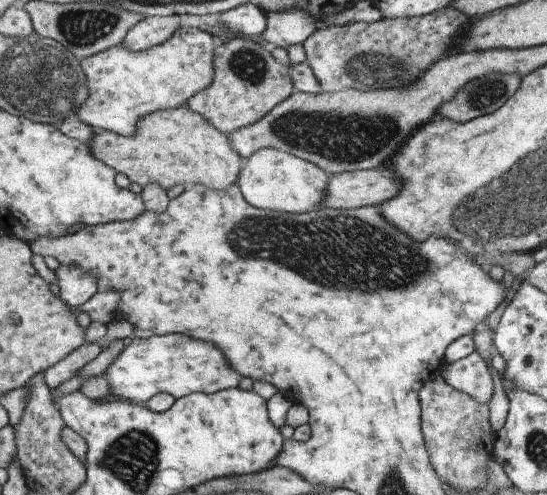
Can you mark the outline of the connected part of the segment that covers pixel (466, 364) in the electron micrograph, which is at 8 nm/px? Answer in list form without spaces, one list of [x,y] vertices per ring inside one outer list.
[[[472,351],[466,357],[446,364],[448,368],[443,378],[453,390],[464,392],[478,403],[488,403],[492,395],[492,372],[478,352]]]

